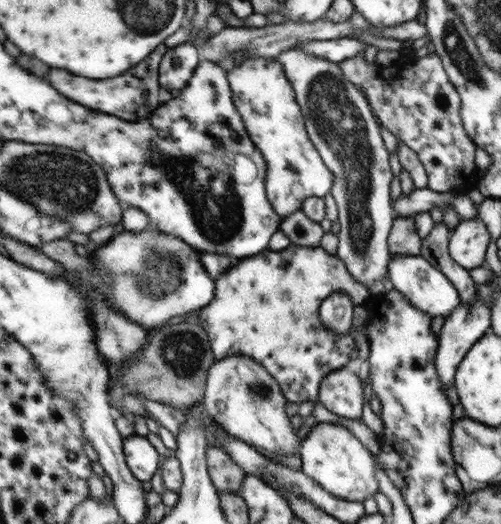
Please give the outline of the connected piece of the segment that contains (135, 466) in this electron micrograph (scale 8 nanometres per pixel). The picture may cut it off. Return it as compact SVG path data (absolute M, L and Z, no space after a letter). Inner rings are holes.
M134 433L125 438L124 450L125 459L132 474L139 481L149 482L149 479L155 475L157 463L159 463L159 455L153 449L153 445L147 443L145 436Z

